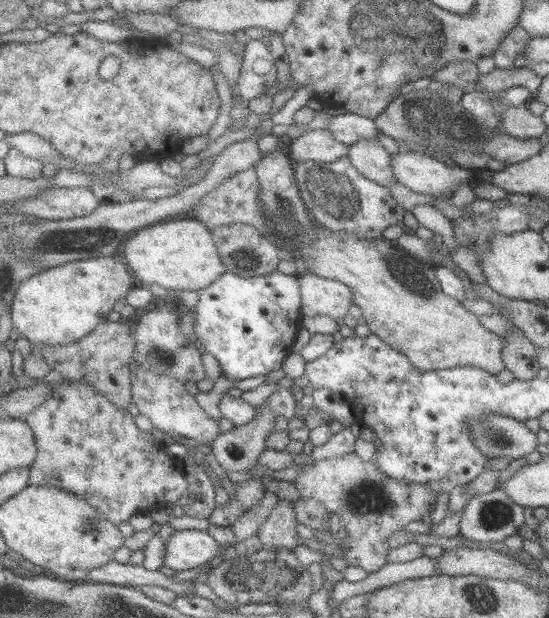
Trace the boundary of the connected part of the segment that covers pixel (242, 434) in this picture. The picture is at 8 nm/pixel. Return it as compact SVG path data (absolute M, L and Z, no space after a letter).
M267 402L260 406L260 412L256 419L245 427L236 426L218 436L211 447L211 451L215 459L224 469L232 471L243 471L251 473L259 465L259 457L266 449L266 439L272 432L274 427L274 419L278 418L273 409L267 405Z

